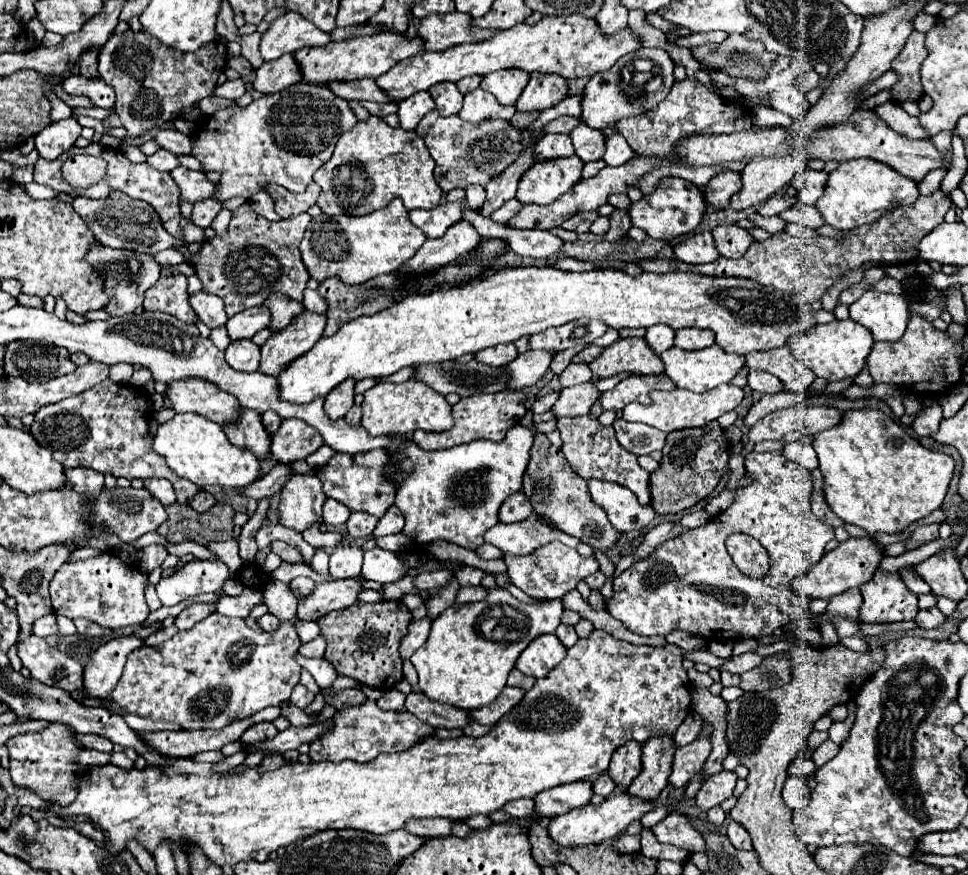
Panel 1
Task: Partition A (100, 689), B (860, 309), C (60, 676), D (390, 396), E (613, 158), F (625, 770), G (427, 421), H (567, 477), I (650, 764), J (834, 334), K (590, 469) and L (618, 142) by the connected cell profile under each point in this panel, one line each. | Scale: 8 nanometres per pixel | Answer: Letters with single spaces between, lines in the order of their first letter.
A
B
C
D G
E L
F
H
I
J
K

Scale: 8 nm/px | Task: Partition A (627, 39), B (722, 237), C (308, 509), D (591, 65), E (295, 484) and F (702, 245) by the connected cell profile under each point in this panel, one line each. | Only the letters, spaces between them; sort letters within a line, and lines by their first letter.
A D
B
C E
F

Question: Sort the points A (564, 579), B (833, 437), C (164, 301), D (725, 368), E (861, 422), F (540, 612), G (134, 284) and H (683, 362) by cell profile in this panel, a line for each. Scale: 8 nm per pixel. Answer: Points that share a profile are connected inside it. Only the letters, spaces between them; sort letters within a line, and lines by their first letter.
A
B E
C
D H
F
G

